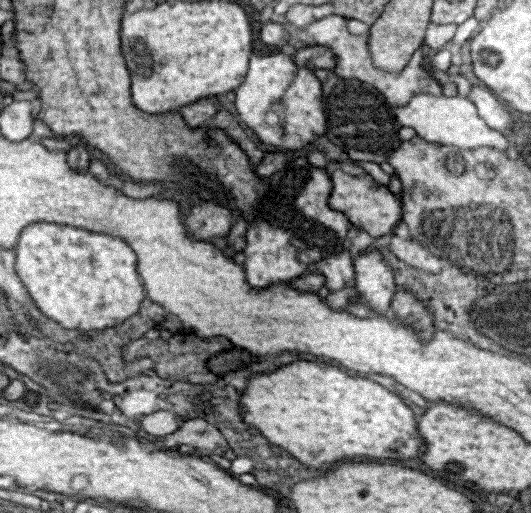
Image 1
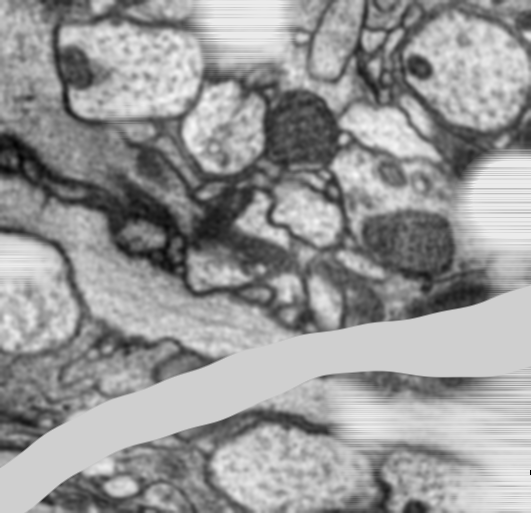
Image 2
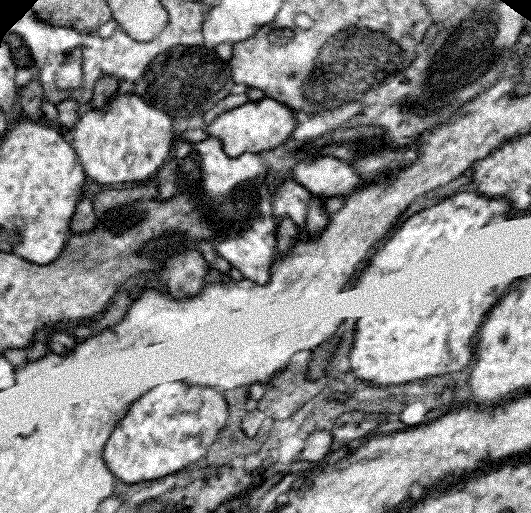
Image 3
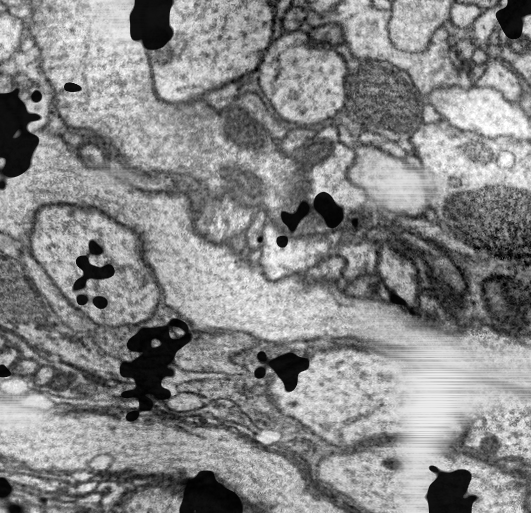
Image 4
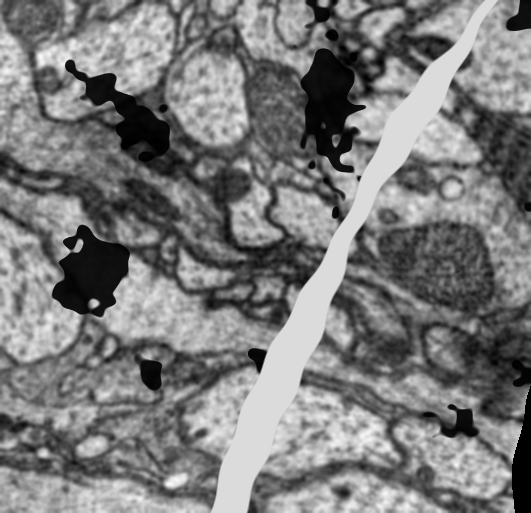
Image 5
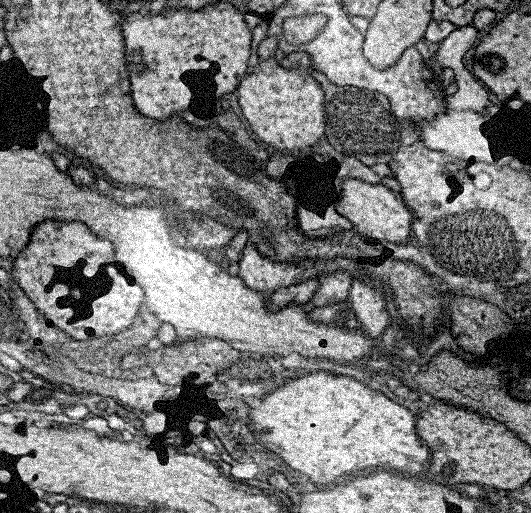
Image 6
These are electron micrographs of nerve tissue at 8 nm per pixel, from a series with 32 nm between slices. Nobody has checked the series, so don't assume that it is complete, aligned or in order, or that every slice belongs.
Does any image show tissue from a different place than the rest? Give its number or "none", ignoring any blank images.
none

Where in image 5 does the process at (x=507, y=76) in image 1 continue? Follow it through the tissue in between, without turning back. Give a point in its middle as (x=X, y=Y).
(x=507, y=53)

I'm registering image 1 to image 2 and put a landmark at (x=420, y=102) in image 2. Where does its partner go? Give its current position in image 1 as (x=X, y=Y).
(x=490, y=93)

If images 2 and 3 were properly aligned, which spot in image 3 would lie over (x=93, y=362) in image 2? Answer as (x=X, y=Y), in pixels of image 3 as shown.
(x=256, y=407)

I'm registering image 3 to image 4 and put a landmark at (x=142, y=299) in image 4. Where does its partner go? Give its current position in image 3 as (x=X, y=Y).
(x=212, y=406)

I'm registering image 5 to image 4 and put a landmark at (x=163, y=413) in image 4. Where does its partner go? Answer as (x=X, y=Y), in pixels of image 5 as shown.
(x=67, y=463)

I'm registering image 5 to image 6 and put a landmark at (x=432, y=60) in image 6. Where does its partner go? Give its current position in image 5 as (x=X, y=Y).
(x=342, y=36)

